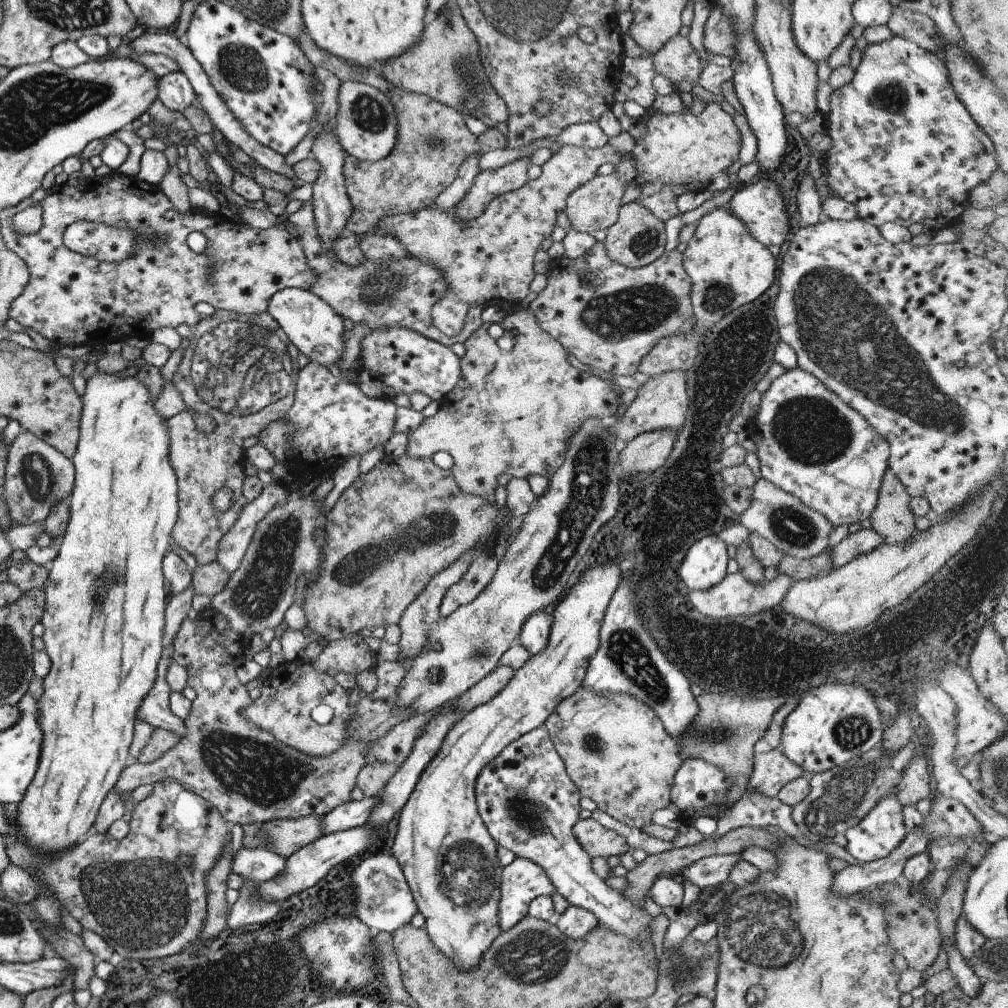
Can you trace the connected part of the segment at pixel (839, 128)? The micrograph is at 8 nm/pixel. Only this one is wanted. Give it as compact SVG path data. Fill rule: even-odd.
M891 36L887 42L879 44L867 44L861 52L858 66L854 70L853 78L849 84L843 88L832 90L826 102L827 110L824 113L826 124L823 126L823 133L829 136L830 148L825 152L825 182L827 182L828 192L836 195L855 207L857 218L864 220L867 224L875 227L885 223L893 223L907 228L910 224L918 222L925 224L939 224L939 228L949 226L949 222L955 224L961 214L969 207L968 194L977 184L985 182L993 172L998 169L995 160L995 150L989 137L973 122L967 109L959 102L951 82L949 82L948 70L945 68L940 57L931 54L928 50L917 46L913 41L908 41L903 37Z

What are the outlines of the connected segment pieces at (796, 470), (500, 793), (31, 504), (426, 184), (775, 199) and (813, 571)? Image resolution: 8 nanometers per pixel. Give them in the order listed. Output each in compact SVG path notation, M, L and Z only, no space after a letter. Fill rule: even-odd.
M797 366L772 380L760 396L759 410L744 430L755 444L762 478L825 516L832 527L868 518L888 468L887 442L863 416Z
M545 727L534 728L519 736L517 740L509 742L489 764L485 764L477 774L474 797L476 811L495 844L507 848L516 857L531 860L541 866L549 882L553 884L555 892L565 898L569 905L589 910L598 924L621 936L627 936L633 942L641 942L643 938L651 936L649 926L653 918L643 907L633 904L627 896L623 896L621 891L605 886L603 879L597 877L591 870L591 858L577 844L571 828L579 819L577 813L580 811L581 796L575 784L567 776L563 761L555 752Z
M20 429L8 447L1 496L9 518L17 525L43 522L55 502L69 504L74 480L72 461L29 430Z
M391 87L387 95L397 120L397 142L393 152L377 162L357 161L346 155L342 166L345 190L353 212L345 231L356 236L368 233L385 218L403 212L428 208L435 198L455 180L459 165L467 156L484 152L463 122L464 116L428 96Z
M757 176L752 182L739 186L726 205L729 212L737 220L743 222L749 236L753 236L759 244L766 247L769 244L779 246L785 240L789 232L789 222L785 216L785 202L783 202L779 188L775 186L775 182L771 182L768 176Z
M828 551L817 556L796 560L794 557L783 554L775 566L778 573L789 575L793 580L807 580L817 575L823 575L831 570L831 556Z

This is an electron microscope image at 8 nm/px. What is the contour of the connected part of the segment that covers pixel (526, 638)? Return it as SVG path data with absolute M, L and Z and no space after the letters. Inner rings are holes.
M549 610L533 612L521 625L515 642L533 656L547 644L552 617Z

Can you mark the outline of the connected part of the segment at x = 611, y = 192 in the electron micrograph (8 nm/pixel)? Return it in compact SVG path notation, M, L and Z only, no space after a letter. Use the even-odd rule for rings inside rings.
M614 173L601 176L596 174L585 184L578 186L566 200L565 214L570 222L570 226L583 233L592 234L595 230L606 230L609 228L619 214L621 198L628 183L619 180Z

